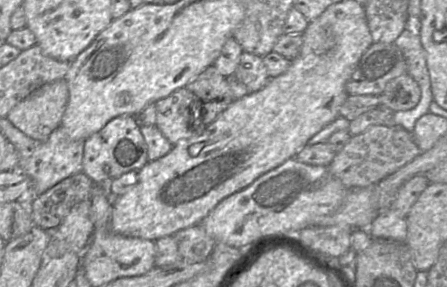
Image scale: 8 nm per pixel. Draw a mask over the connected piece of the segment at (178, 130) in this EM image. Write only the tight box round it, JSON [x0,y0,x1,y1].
[155,87,201,146]

